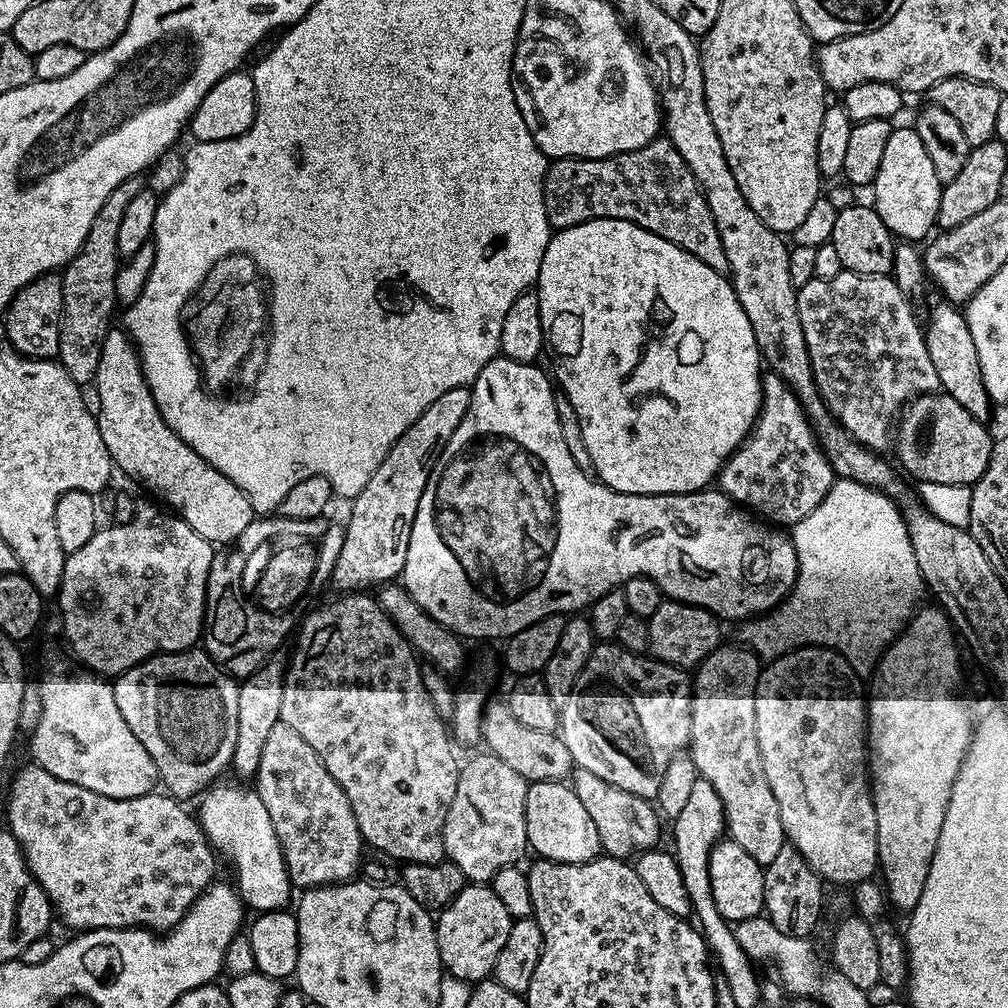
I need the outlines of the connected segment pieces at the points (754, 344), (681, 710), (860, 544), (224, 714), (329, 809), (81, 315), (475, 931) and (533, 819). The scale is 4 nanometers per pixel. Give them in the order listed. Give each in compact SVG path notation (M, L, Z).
M591 220L585 224L579 224L573 228L561 228L553 235L546 246L546 254L542 258L540 267L540 278L538 281L538 295L540 298L540 313L542 314L542 330L544 331L544 346L546 356L552 359L552 364L556 367L554 380L559 391L568 399L570 406L574 406L574 414L578 414L578 422L582 426L582 442L586 442L586 450L590 450L590 462L594 462L594 473L601 484L616 492L626 494L638 494L639 496L665 496L666 494L678 494L679 492L699 492L707 489L708 484L717 479L720 475L720 468L731 456L733 456L747 438L752 427L756 424L756 419L760 413L760 403L762 402L762 357L758 350L758 342L754 338L754 330L750 330L750 318L746 318L746 310L738 302L736 292L732 289L731 279L725 273L715 272L706 262L694 258L686 250L682 250L674 242L666 242L666 238L658 238L658 234L650 234L650 230L642 230L625 220Z
M600 642L592 649L582 674L578 674L572 692L560 708L558 734L566 742L576 768L598 774L598 778L618 786L618 790L630 790L630 794L655 801L666 766L689 747L693 695L694 684L685 669L664 664L648 654L631 652L615 642Z
M836 478L833 479L832 488L826 494L824 501L818 506L814 506L814 510L810 510L810 514L806 514L806 518L802 518L802 522L791 525L790 535L792 545L796 551L796 557L798 558L796 584L793 586L791 592L788 593L788 598L773 608L771 612L749 619L741 627L745 627L740 632L741 638L748 640L744 642L746 642L747 647L751 651L756 653L757 657L763 658L768 662L775 660L778 656L783 656L790 648L788 640L796 639L795 643L800 646L833 648L836 652L841 652L849 660L853 668L863 670L868 664L868 652L880 654L887 649L888 645L904 631L908 621L912 619L914 613L917 611L918 605L921 603L921 601L919 602L920 595L925 595L926 592L924 579L918 570L918 562L914 558L914 546L910 546L910 538L906 530L904 515L901 514L896 501L889 498L884 492L875 492L874 489L862 486L853 480Z
M185 650L182 652L161 652L155 656L149 656L140 664L135 664L133 668L127 668L121 676L115 677L112 689L114 690L114 702L118 702L118 710L122 710L122 718L126 718L126 726L130 726L130 730L134 730L134 738L138 738L138 742L142 742L142 746L146 746L146 754L150 754L150 758L154 758L159 783L165 784L163 787L177 800L188 802L191 796L193 798L199 797L223 777L220 776L223 772L229 771L234 758L234 742L238 738L238 690L240 685L227 672L221 670L207 652Z
M279 723L274 726L274 730L270 730L266 746L262 746L262 758L258 762L258 770L254 777L254 791L258 798L262 798L262 803L270 814L270 822L274 822L274 834L278 834L288 877L297 889L307 890L320 888L324 884L343 884L357 875L362 864L360 851L365 851L366 845L358 830L354 810L350 810L350 802L342 786L338 786L338 782L330 778L330 770L322 766L322 758L318 758L318 754L310 750L310 745L294 730L290 730L290 726Z
M131 176L122 186L111 192L110 198L102 202L98 218L86 234L86 242L78 254L65 264L60 281L62 282L62 318L58 334L58 363L64 367L66 374L74 378L81 386L91 385L96 378L98 358L102 358L102 342L113 327L112 311L116 308L116 271L120 268L122 257L118 250L118 226L130 198L138 194L142 187L140 176Z
M468 882L445 908L439 909L434 923L441 969L453 980L479 982L495 973L498 954L506 946L506 938L510 938L514 917L491 886Z
M537 780L529 783L526 794L526 834L528 846L537 857L563 864L584 864L601 855L598 830L590 814L578 802L578 794L559 780Z

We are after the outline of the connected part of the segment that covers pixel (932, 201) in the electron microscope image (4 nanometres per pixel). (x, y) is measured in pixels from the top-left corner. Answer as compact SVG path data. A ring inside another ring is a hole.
M893 127L874 185L876 213L886 222L893 237L904 242L920 242L937 227L941 187L938 174L934 174L934 162L930 162L930 154L926 154L926 146L922 146L922 138L918 138L915 127Z

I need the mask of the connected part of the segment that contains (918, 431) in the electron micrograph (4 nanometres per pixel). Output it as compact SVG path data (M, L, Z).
M937 390L927 396L915 396L904 405L898 423L894 428L894 452L900 459L899 467L909 472L916 480L925 480L928 484L945 484L952 488L955 484L971 486L977 484L986 474L986 466L990 466L990 454L994 436L987 432L985 421L976 420L970 410L962 410L954 398L945 396L943 391Z

